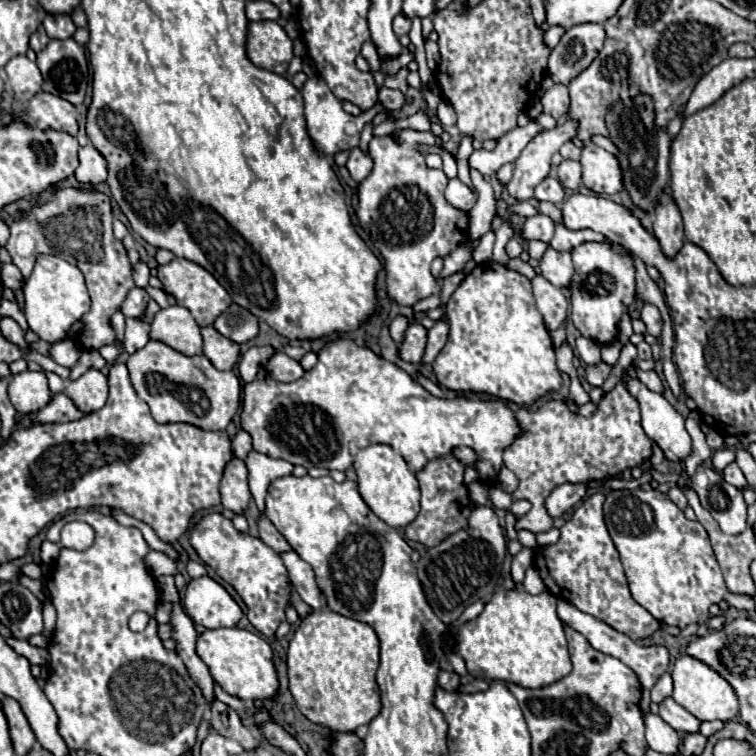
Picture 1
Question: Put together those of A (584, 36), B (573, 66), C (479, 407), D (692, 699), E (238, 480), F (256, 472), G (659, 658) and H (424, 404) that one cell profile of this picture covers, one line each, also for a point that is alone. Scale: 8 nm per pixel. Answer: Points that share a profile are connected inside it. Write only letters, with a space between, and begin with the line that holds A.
A B
C H
D
E
F
G

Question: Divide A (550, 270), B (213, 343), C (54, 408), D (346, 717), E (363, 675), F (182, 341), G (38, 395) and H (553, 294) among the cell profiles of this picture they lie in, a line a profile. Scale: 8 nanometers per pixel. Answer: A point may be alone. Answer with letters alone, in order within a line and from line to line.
A
B
C
D E
F
G
H

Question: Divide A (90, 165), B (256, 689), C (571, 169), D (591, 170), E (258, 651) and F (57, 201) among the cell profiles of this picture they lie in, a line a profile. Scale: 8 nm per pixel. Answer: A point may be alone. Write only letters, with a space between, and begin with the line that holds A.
A
B E
C
D
F

